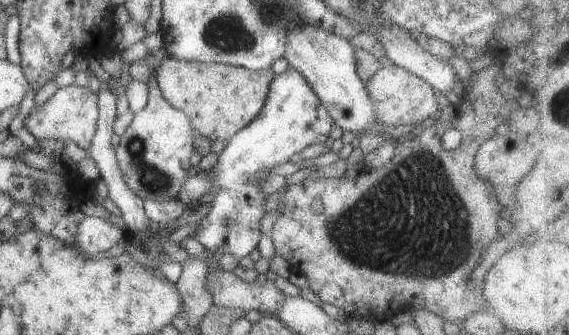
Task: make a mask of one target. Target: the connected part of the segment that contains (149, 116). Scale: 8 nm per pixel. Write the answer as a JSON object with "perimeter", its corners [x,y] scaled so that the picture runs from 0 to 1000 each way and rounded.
{"perimeter":[[[272,221],[258,239],[255,254],[258,257],[257,316],[234,340],[232,358],[228,358],[218,394],[209,406],[207,433],[200,445],[206,499],[218,549],[241,588],[248,594],[257,591],[257,597],[274,597],[274,603],[295,603],[297,597],[311,603],[311,579],[316,573],[322,543],[329,534],[327,513],[330,513],[330,499],[334,496],[330,472],[334,472],[334,460],[337,460],[341,445],[337,418],[343,397],[330,346],[318,328],[299,316],[286,296]]]}

